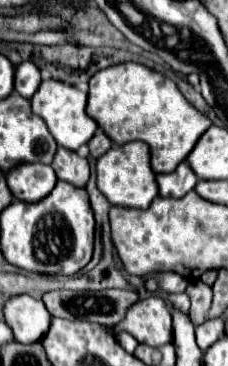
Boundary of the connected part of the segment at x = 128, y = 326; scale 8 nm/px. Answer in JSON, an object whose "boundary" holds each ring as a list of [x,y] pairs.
{"boundary":[[[160,296],[138,300],[126,312],[126,320],[112,328],[114,334],[130,332],[138,342],[148,346],[162,346],[172,342],[172,314],[170,306]]]}

